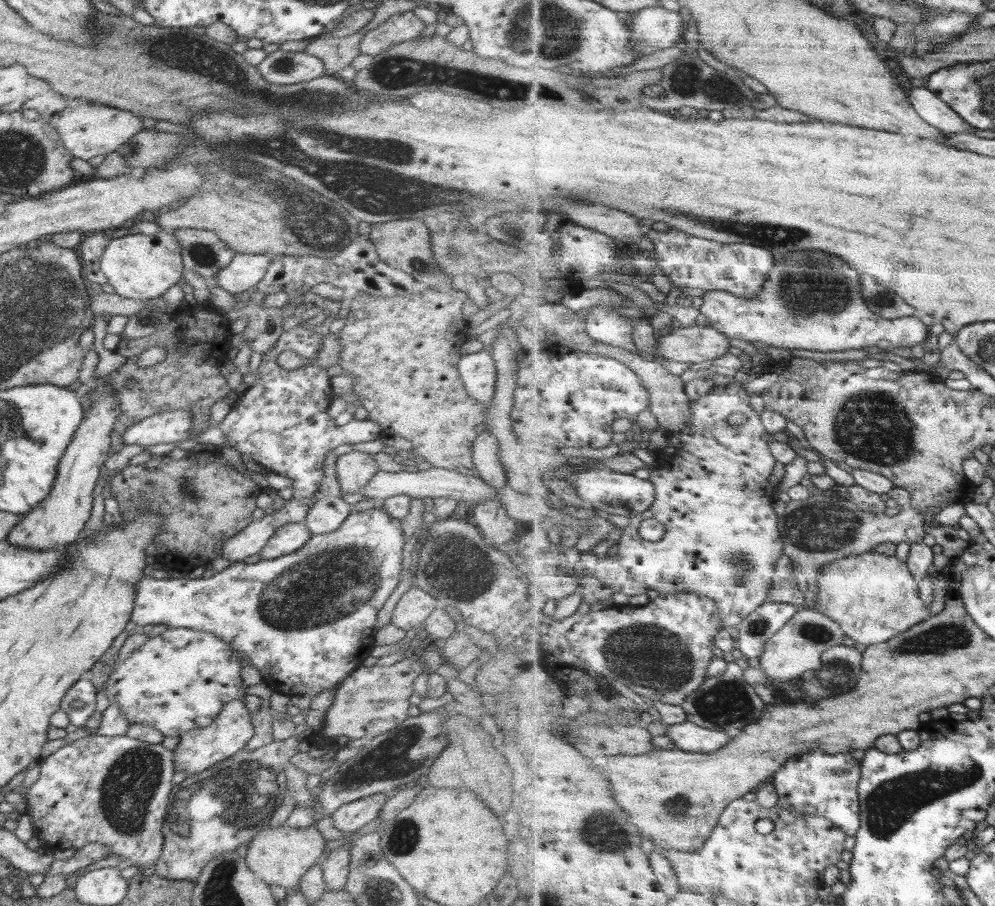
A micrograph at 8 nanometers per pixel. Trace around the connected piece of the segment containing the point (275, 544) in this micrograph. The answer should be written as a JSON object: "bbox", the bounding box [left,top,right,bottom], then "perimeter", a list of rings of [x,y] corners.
{"bbox":[259,522,311,560],"perimeter":[[[289,522],[274,531],[259,554],[262,559],[270,560],[296,552],[296,550],[301,550],[311,536],[310,530],[303,522]]]}

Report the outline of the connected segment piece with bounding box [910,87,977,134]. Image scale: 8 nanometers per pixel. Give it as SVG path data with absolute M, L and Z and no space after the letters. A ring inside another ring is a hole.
M918 87L912 89L912 104L916 104L919 115L930 124L938 128L944 128L947 134L958 132L976 132L976 126L969 123L966 118L960 116L952 105L942 100L932 89Z

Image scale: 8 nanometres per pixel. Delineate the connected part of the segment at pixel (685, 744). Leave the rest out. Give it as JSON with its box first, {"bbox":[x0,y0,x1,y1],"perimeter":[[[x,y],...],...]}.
{"bbox":[669,722,734,753],"perimeter":[[[694,722],[670,725],[669,737],[676,748],[685,752],[710,753],[724,748],[734,739],[724,730],[703,728]]]}

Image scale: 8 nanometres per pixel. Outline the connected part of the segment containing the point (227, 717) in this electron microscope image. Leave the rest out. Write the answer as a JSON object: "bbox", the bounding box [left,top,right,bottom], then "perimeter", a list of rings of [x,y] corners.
{"bbox":[173,700,255,777],"perimeter":[[[233,700],[225,706],[217,720],[210,726],[180,735],[180,744],[173,751],[175,772],[184,772],[187,777],[194,776],[245,749],[255,731],[251,724],[250,712],[244,707],[243,702],[244,700]]]}

